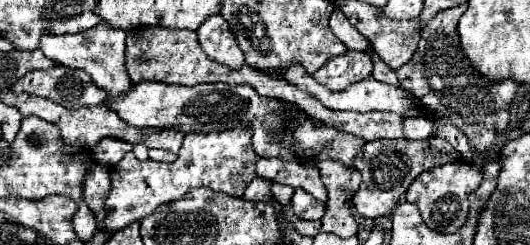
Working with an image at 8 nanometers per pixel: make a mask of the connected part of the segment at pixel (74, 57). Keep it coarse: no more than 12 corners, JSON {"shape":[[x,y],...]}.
{"shape":[[99,22],[81,34],[47,34],[37,48],[85,70],[111,98],[133,86],[125,32]]}

